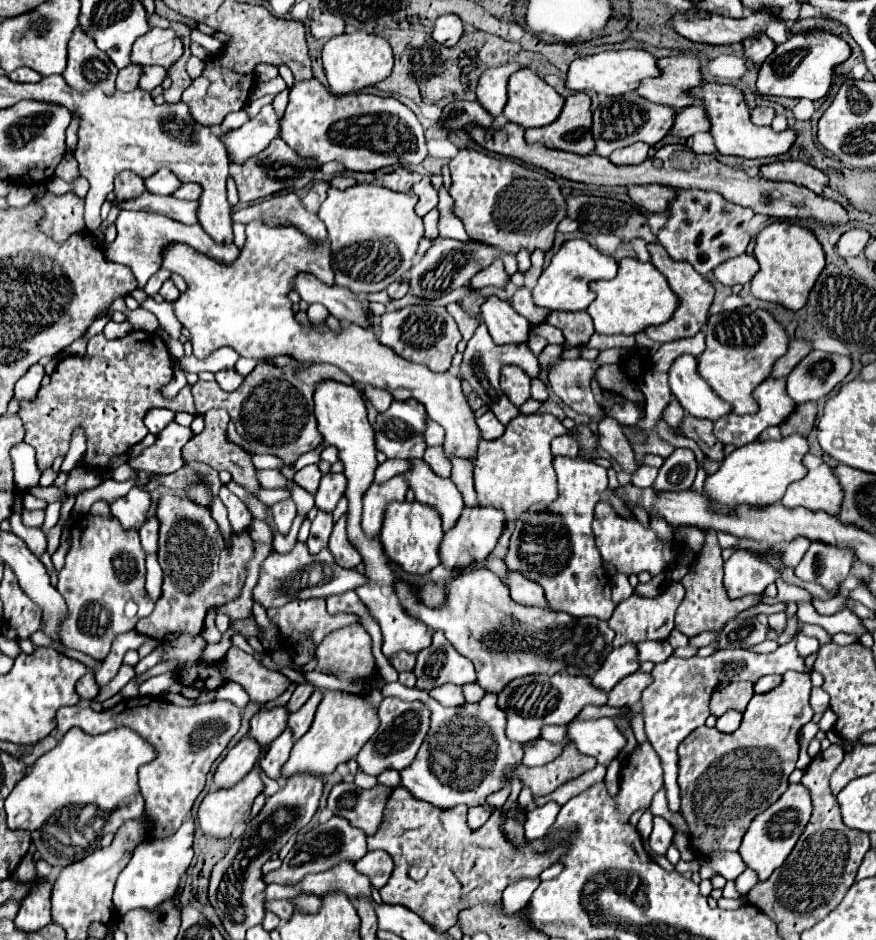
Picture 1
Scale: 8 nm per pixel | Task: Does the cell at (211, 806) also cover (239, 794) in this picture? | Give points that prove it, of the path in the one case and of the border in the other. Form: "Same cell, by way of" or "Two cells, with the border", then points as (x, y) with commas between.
Same cell, by way of (225, 798)

